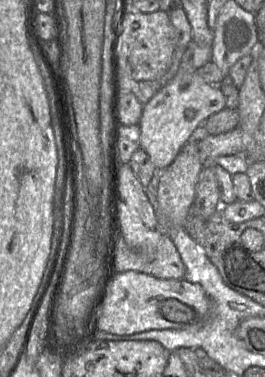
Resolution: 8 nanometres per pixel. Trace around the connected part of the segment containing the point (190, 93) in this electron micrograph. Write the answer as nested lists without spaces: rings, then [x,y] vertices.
[[[197,71],[177,75],[143,105],[140,127],[140,148],[150,156],[158,170],[169,166],[194,132],[213,114],[226,107],[219,85],[206,82]]]

